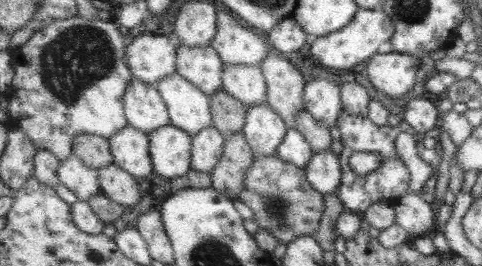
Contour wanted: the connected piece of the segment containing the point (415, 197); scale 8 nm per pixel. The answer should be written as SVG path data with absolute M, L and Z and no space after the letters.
M407 191L391 203L394 209L394 223L403 228L411 238L425 233L435 219L435 207L427 203L419 193Z

